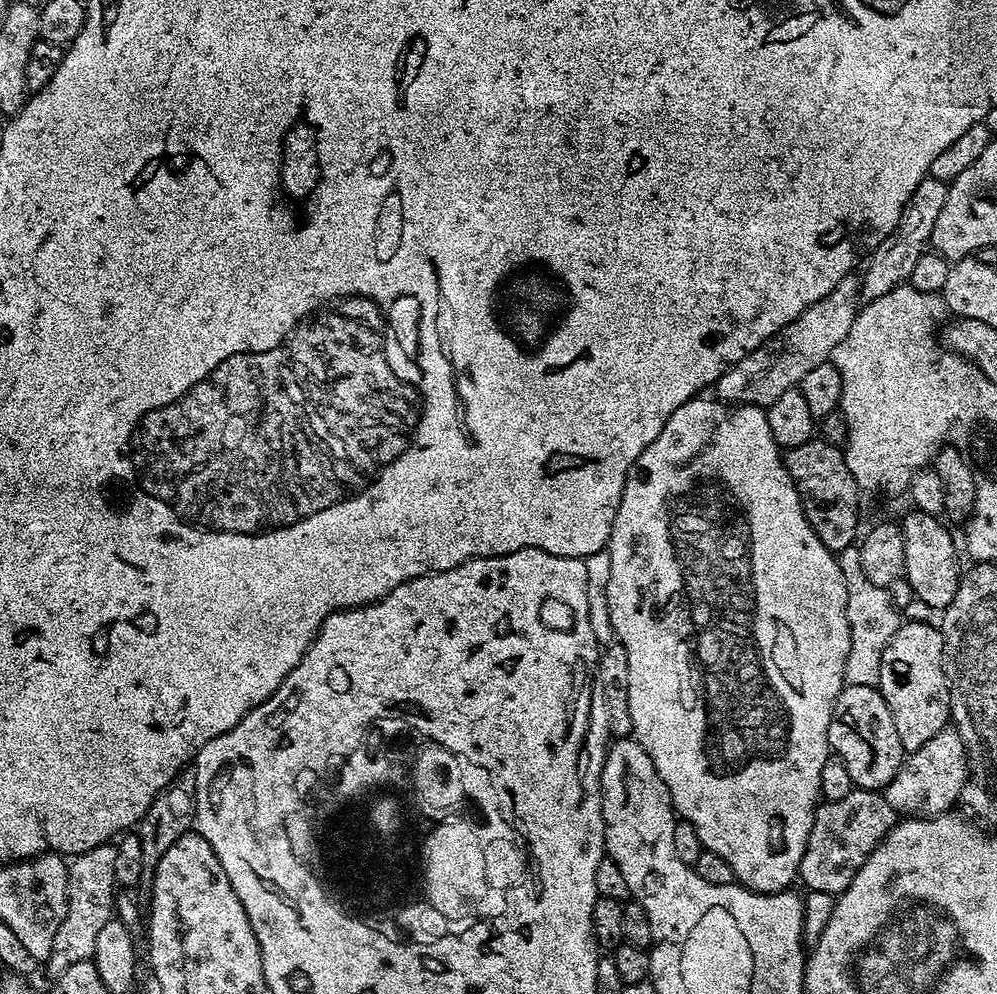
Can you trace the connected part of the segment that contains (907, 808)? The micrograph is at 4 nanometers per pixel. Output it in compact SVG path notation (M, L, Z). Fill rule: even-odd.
M955 727L943 728L926 746L907 753L900 773L883 789L882 795L898 814L923 814L931 818L943 812L953 811L952 803L964 794L964 783L968 777L968 751Z

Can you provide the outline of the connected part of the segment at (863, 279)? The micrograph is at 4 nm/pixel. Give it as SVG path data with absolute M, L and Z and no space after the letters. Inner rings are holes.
M929 178L918 182L918 190L914 190L898 226L873 250L863 265L864 276L859 277L859 282L860 294L865 301L882 298L910 280L914 266L929 247L934 222L938 222L938 214L942 214L947 197L948 184L945 181Z

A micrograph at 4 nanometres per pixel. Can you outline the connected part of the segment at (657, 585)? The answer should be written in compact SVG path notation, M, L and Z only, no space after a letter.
M697 398L678 406L674 414L666 422L662 434L646 446L646 450L639 456L632 468L628 472L628 481L624 484L620 505L616 507L616 517L612 523L612 533L608 539L606 549L610 558L610 582L608 583L608 609L610 610L610 622L616 631L616 640L626 650L626 658L630 658L630 714L632 715L632 736L650 754L650 762L654 762L654 770L658 770L658 778L666 782L666 790L670 790L672 807L679 819L690 822L698 830L698 838L702 842L704 851L718 854L718 858L724 859L730 870L734 870L737 881L743 887L750 888L754 892L783 892L793 887L800 871L802 854L806 850L806 842L810 838L810 830L814 822L814 814L821 803L820 775L822 765L826 763L826 758L830 755L828 746L828 731L830 730L830 718L832 717L832 707L836 704L836 699L840 689L845 687L844 663L851 646L851 630L847 620L847 588L843 581L842 570L839 568L837 557L829 552L828 547L816 537L816 531L809 524L804 509L800 503L800 495L796 493L796 485L792 483L785 461L782 459L782 452L774 442L770 434L770 426L765 409L760 406L741 404L733 406L715 399Z

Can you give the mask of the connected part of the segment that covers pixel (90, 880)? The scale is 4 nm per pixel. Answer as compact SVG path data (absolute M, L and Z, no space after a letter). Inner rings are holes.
M109 842L86 850L68 864L68 909L62 926L54 938L54 949L46 962L49 977L55 978L62 970L74 966L74 962L91 960L98 933L106 922L114 919L114 901L118 895L118 885L114 874L116 844Z

